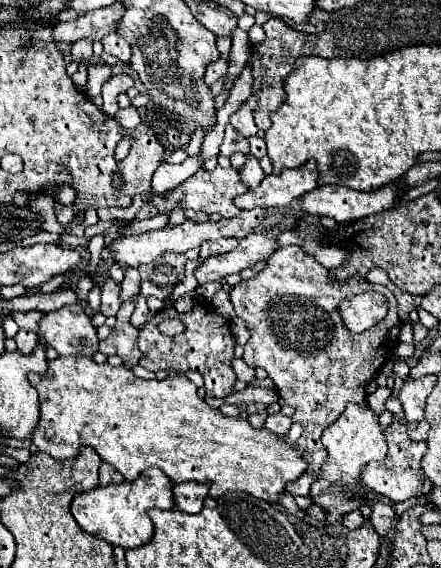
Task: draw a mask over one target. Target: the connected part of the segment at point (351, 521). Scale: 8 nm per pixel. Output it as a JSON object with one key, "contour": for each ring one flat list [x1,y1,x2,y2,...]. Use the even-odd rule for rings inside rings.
{"contour":[[354,509,354,511,350,511,348,515,342,515,342,517,340,517,340,523,342,523,346,529,356,529,358,523,364,523,364,517,362,517,362,513,360,513,358,509]]}

